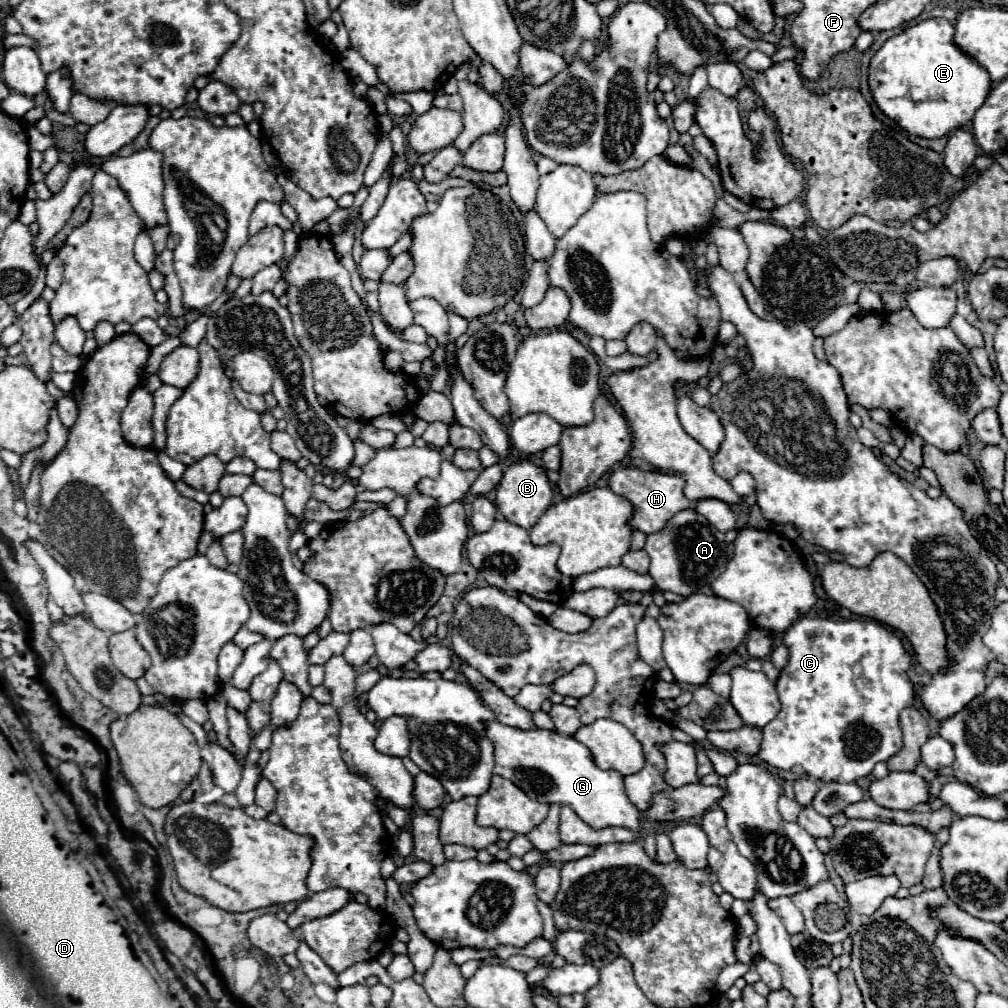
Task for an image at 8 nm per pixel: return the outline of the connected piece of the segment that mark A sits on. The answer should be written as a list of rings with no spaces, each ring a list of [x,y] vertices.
[[[695,509],[679,511],[659,533],[647,535],[647,543],[643,549],[651,557],[649,575],[655,579],[657,587],[681,597],[705,589],[715,577],[719,577],[719,573],[723,573],[727,565],[725,533],[719,533]]]

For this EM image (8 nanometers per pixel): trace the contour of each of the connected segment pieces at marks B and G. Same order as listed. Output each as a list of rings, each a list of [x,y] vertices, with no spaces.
[[[523,459],[523,461],[509,465],[509,469],[505,471],[505,475],[497,487],[497,493],[495,493],[495,503],[497,503],[499,513],[507,521],[511,521],[523,529],[531,529],[531,525],[535,525],[535,521],[541,517],[541,513],[545,513],[545,509],[551,505],[551,499],[553,499],[553,489],[551,489],[549,477],[547,477],[545,469],[539,467],[537,463],[533,463],[531,459]]]
[[[499,721],[487,725],[487,737],[491,737],[495,745],[495,775],[519,785],[531,799],[571,805],[571,809],[595,829],[623,827],[641,831],[641,811],[629,801],[623,775],[599,769],[591,751],[583,743],[545,729],[511,729]]]

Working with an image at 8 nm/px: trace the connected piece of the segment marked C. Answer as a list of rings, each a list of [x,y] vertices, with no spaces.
[[[803,617],[783,633],[783,643],[789,649],[789,661],[777,679],[781,711],[763,729],[759,751],[767,765],[777,769],[801,765],[807,775],[821,781],[853,783],[867,777],[879,761],[889,761],[903,749],[899,713],[915,705],[915,683],[909,679],[915,661],[891,627],[871,619],[831,621]]]

